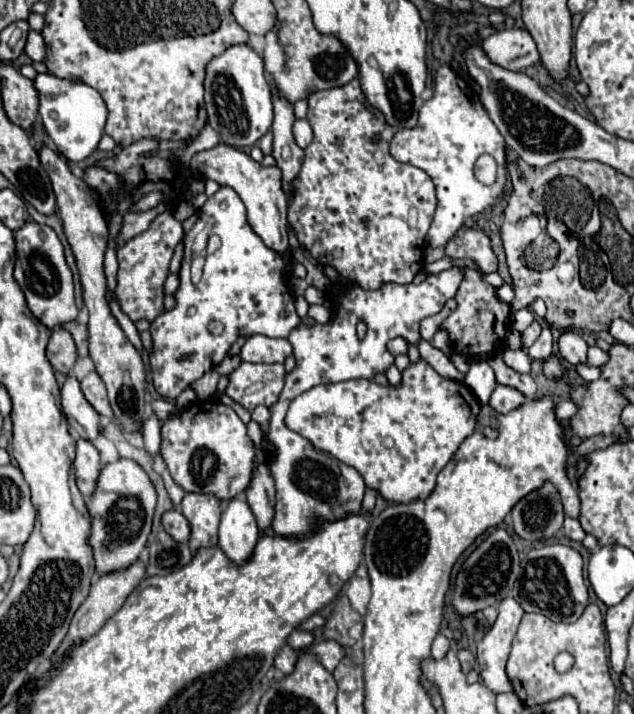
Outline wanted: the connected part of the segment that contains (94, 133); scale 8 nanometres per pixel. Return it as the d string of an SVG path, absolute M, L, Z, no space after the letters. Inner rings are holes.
M38 73L32 83L34 83L34 89L38 91L38 99L40 99L38 113L42 117L46 133L56 143L56 149L68 161L86 159L96 149L96 145L104 133L104 123L106 123L106 115L108 115L100 93L86 83L58 79L56 75L50 75L50 73Z

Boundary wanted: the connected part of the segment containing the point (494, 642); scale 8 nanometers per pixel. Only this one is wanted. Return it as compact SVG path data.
M506 597L498 605L498 611L500 613L496 623L484 633L476 651L478 651L478 665L484 685L494 693L506 693L512 691L512 683L504 667L524 611L512 597Z

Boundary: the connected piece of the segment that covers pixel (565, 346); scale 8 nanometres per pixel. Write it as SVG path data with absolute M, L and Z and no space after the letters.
M564 331L558 335L556 339L556 345L558 345L558 351L560 351L560 357L564 361L568 361L570 365L578 365L578 363L586 363L586 351L588 351L588 345L586 341L574 333L574 331Z

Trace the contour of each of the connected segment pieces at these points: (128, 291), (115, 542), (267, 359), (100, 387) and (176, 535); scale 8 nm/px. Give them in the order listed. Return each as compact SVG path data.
M164 211L160 215L154 217L154 221L150 223L150 227L142 233L142 235L136 235L134 239L126 241L122 247L118 247L118 283L116 283L116 289L114 289L114 297L120 305L120 309L136 323L140 319L146 319L146 321L154 321L160 313L164 313L164 281L168 277L168 265L170 265L170 259L172 259L172 253L174 253L174 247L178 245L178 241L182 241L184 237L184 229L182 229L182 223L178 219L174 219L174 215L170 211Z
M118 459L102 467L94 495L88 499L88 513L92 521L88 545L94 553L94 569L98 575L128 569L138 561L152 527L156 507L156 491L144 469L132 459Z
M252 335L246 339L240 357L250 363L284 363L292 355L292 345L288 339L272 339L266 335Z
M96 371L88 373L82 381L82 393L84 397L88 399L88 403L100 413L100 415L106 415L106 417L114 417L112 415L112 409L110 409L110 403L108 403L108 395L106 395L106 387L100 379L100 375Z
M170 509L168 513L162 515L162 527L166 529L166 533L178 541L178 543L186 543L190 539L190 525L188 519L182 515L182 511L178 509Z

